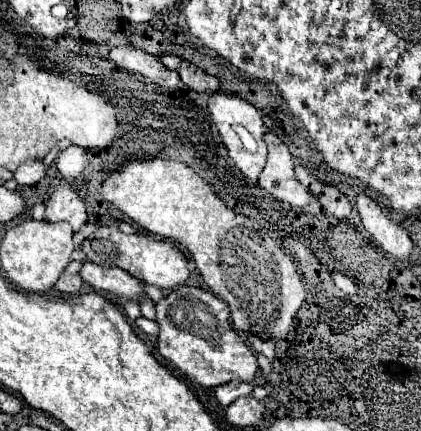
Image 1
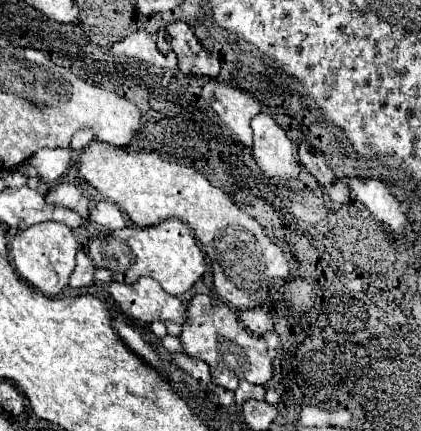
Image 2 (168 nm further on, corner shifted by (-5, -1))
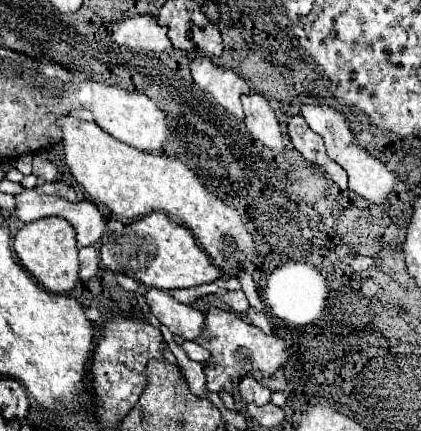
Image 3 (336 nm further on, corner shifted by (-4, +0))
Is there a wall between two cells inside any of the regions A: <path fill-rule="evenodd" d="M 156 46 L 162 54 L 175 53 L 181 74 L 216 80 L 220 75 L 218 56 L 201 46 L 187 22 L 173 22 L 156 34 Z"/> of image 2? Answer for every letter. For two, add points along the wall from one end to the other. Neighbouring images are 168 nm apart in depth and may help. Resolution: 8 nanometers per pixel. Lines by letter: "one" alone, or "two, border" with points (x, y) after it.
A: one

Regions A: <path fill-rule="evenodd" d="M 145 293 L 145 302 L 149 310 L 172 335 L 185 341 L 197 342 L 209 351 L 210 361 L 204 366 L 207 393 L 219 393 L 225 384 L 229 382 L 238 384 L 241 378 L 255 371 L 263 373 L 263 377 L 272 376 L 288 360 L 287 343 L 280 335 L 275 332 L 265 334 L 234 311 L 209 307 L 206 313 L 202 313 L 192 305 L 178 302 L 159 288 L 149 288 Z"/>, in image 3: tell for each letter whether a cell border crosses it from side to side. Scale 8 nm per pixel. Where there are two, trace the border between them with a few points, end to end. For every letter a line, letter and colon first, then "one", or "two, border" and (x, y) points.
A: two, border (205, 313), (204, 327), (198, 341)

